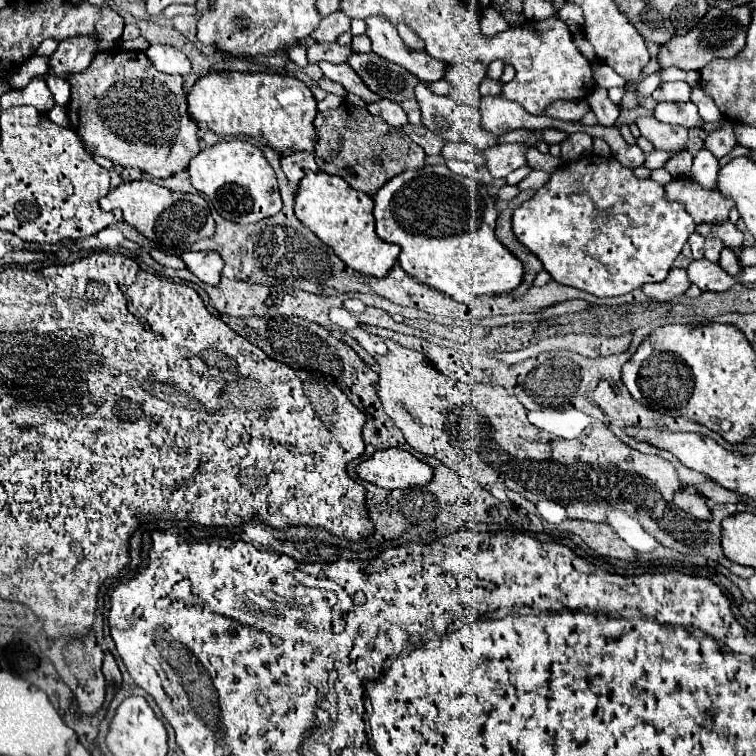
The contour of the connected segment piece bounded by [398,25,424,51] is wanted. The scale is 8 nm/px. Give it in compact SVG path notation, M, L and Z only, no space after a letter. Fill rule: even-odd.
M398 25L398 33L400 33L402 41L404 41L410 49L414 49L414 51L424 49L424 41L422 41L422 39L418 39L418 35L416 35L410 27L406 27L406 25Z

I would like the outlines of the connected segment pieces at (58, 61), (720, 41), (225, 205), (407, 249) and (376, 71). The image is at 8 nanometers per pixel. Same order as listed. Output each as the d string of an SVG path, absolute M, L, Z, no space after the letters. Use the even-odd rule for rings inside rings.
M84 37L66 39L52 53L48 61L48 71L62 79L68 79L68 75L84 71L92 63L94 55L96 55L94 39L84 39Z
M742 5L742 7L734 7L732 11L720 11L720 9L710 9L704 19L700 19L700 23L690 29L684 37L672 37L668 43L662 45L660 53L658 53L658 65L662 69L666 67L680 67L684 71L700 71L704 65L708 65L712 59L728 59L728 57L736 57L744 43L746 43L746 31L748 31L748 23L752 19L752 11Z
M230 139L202 149L192 157L188 173L194 189L204 193L212 201L214 209L228 221L258 223L260 219L272 217L282 209L276 173L268 165L262 151L250 141Z
M424 165L416 171L404 171L392 177L384 187L376 191L374 199L374 219L376 233L384 241L398 243L402 247L398 261L400 267L420 279L422 283L432 283L438 291L446 293L458 303L466 303L478 295L500 295L514 291L522 283L524 267L522 263L496 239L496 205L486 187L480 187L474 179L454 175L446 165ZM452 181L460 181L460 189L452 189Z
M352 53L348 63L366 83L366 87L382 99L402 103L414 97L418 79L396 63L390 63L376 53Z

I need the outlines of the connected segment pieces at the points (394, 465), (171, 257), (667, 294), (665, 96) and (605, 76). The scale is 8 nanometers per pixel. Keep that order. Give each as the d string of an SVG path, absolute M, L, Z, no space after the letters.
M402 449L376 451L356 467L356 473L360 479L384 489L406 489L432 479L432 467Z
M155 248L151 250L150 255L162 266L171 267L174 269L186 268L185 263L182 261L182 259L180 259L178 255L164 253Z
M670 269L668 277L664 281L648 283L642 287L642 291L652 299L668 301L668 299L674 299L674 297L686 293L688 287L690 287L690 281L686 275L686 269Z
M664 81L654 89L652 99L656 103L660 103L660 101L688 101L690 99L690 85L684 81L676 81L676 83Z
M596 63L592 65L592 73L594 73L594 81L604 87L604 89L610 89L610 87L624 87L626 85L626 79L620 77L616 71L612 71L610 67L604 67L602 63Z

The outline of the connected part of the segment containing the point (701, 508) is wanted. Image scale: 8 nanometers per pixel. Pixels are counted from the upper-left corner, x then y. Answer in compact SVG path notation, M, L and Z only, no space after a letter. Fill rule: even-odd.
M678 491L674 495L674 503L676 507L688 511L690 515L698 517L698 519L710 519L710 509L706 505L706 499L698 493L688 493L688 491Z

